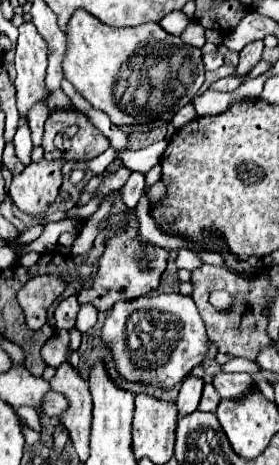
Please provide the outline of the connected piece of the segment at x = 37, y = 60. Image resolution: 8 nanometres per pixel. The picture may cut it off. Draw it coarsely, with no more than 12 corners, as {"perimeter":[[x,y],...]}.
{"perimeter":[[32,23],[16,45],[18,111],[34,103],[72,109],[64,93],[46,89],[48,45]]}

